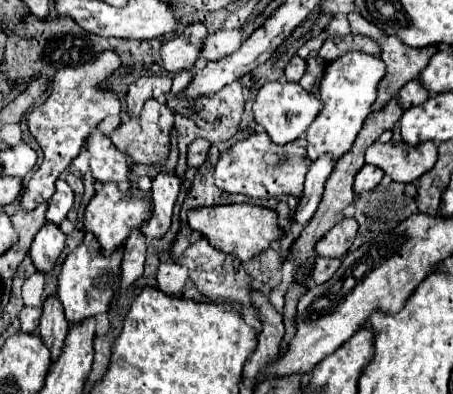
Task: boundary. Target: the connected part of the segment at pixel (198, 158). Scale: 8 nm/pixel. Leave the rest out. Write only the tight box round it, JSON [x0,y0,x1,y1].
[187,139,211,167]

